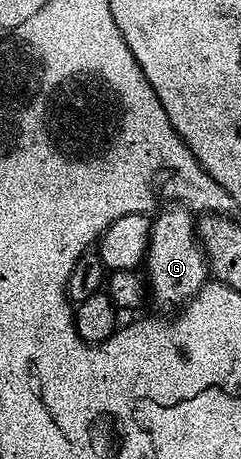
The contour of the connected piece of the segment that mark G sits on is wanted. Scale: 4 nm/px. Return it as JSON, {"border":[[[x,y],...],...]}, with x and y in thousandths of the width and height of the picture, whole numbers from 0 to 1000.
{"border":[[[689,449],[635,473],[598,599],[614,612],[618,643],[656,662],[768,664],[801,656],[805,643],[863,617],[855,553],[838,547],[838,529],[822,525],[813,471],[793,455],[768,449]]]}

